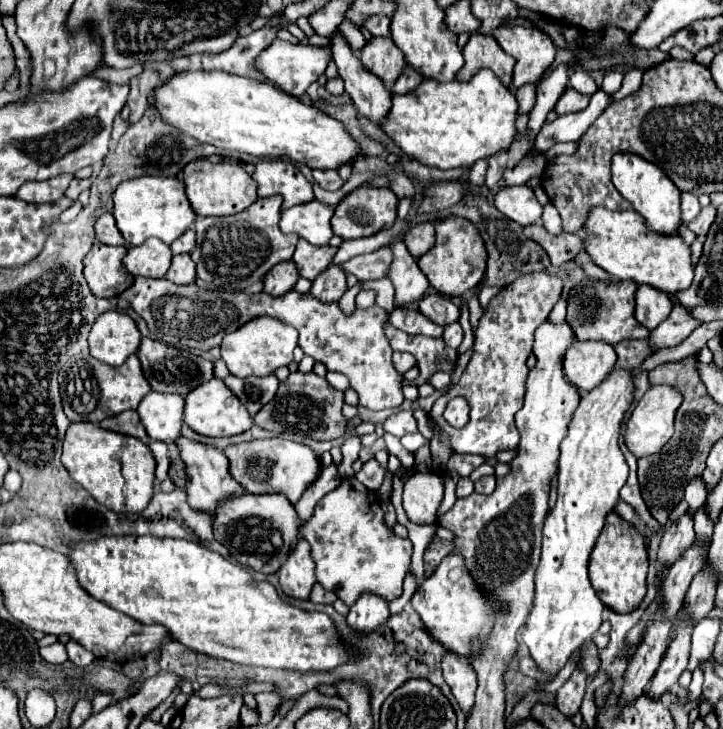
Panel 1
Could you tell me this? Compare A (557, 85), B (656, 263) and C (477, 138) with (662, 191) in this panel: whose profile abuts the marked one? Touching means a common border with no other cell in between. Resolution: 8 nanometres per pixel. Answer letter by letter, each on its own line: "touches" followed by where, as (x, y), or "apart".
A: apart
B: touches (651, 229)
C: apart

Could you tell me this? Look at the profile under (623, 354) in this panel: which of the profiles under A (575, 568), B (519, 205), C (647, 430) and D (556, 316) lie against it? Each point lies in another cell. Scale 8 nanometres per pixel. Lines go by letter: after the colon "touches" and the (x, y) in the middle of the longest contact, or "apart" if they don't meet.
A: touches (621, 369)
B: apart
C: apart
D: apart

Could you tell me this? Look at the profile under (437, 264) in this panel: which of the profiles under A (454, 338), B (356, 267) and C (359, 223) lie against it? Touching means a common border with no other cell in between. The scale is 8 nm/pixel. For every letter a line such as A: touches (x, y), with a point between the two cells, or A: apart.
A: apart
B: apart
C: apart

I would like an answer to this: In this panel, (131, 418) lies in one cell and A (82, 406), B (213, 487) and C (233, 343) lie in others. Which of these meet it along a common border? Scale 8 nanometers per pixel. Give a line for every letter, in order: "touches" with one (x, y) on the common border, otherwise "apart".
A: touches (116, 413)
B: apart
C: apart

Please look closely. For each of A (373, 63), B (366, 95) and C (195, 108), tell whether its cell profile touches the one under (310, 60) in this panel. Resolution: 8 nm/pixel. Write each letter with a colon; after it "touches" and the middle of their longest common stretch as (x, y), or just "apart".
A: apart
B: touches (331, 49)
C: touches (284, 90)

